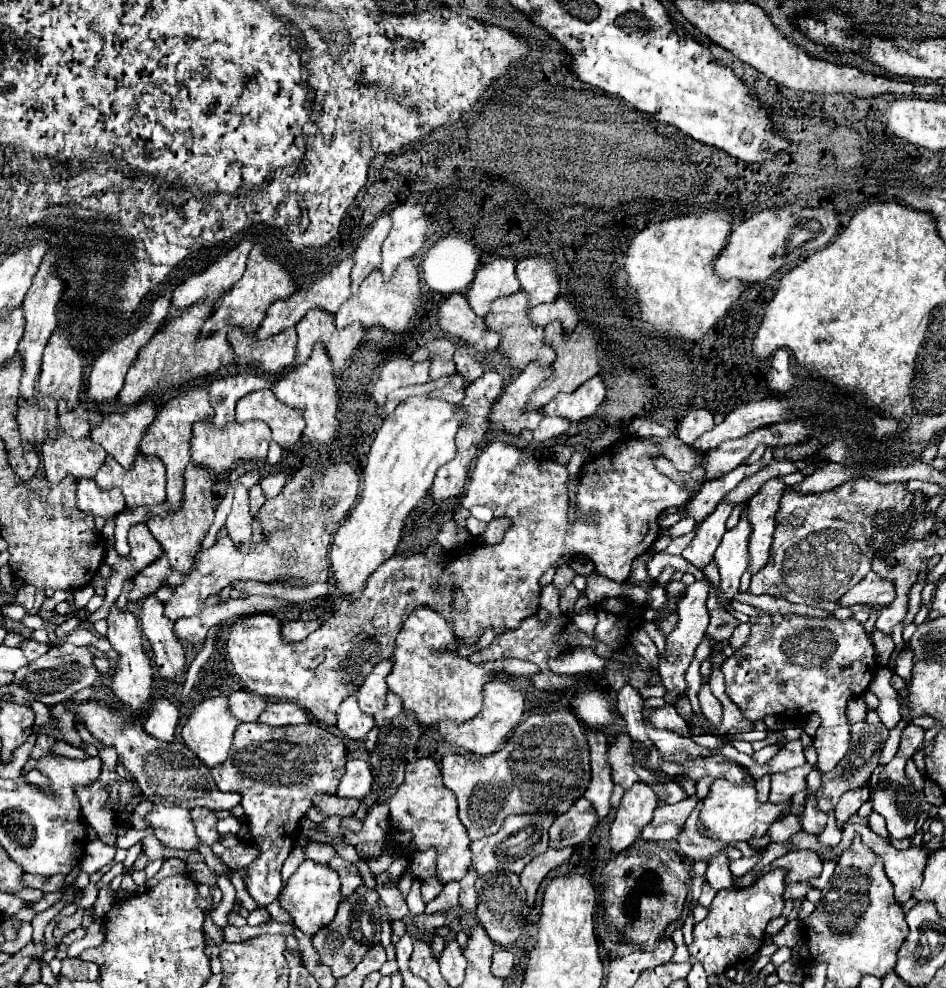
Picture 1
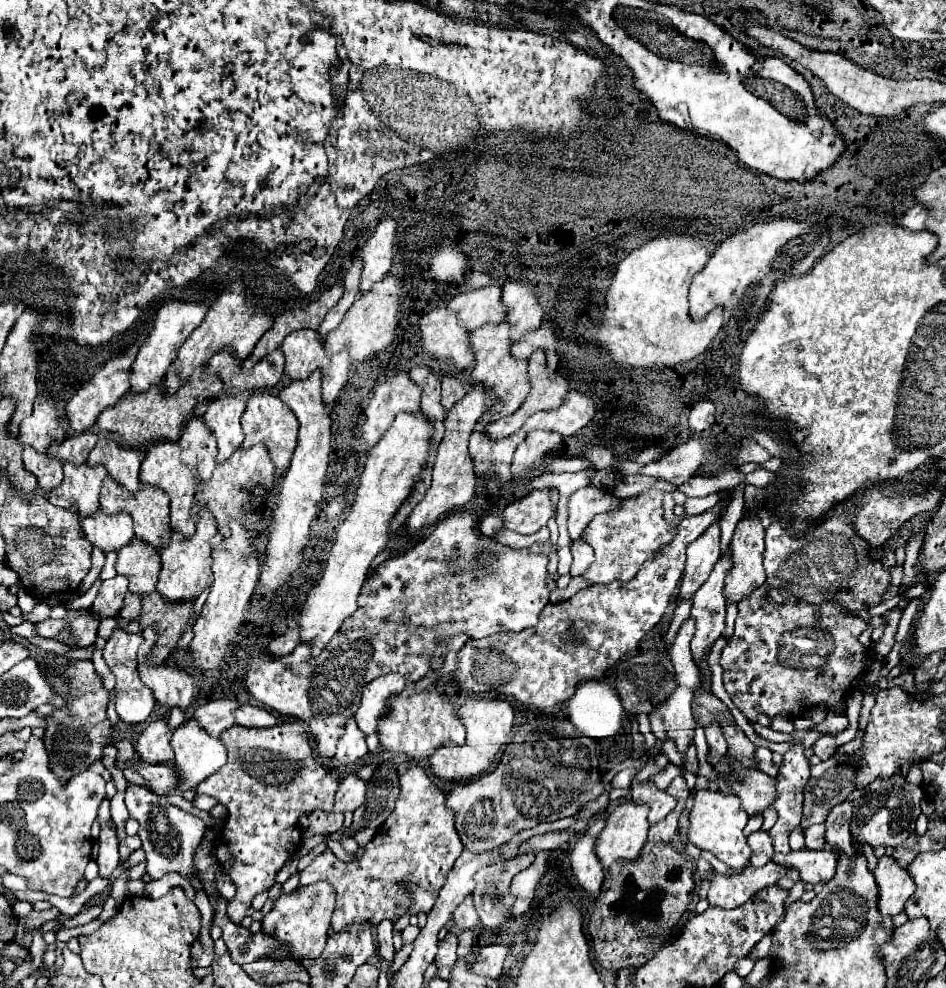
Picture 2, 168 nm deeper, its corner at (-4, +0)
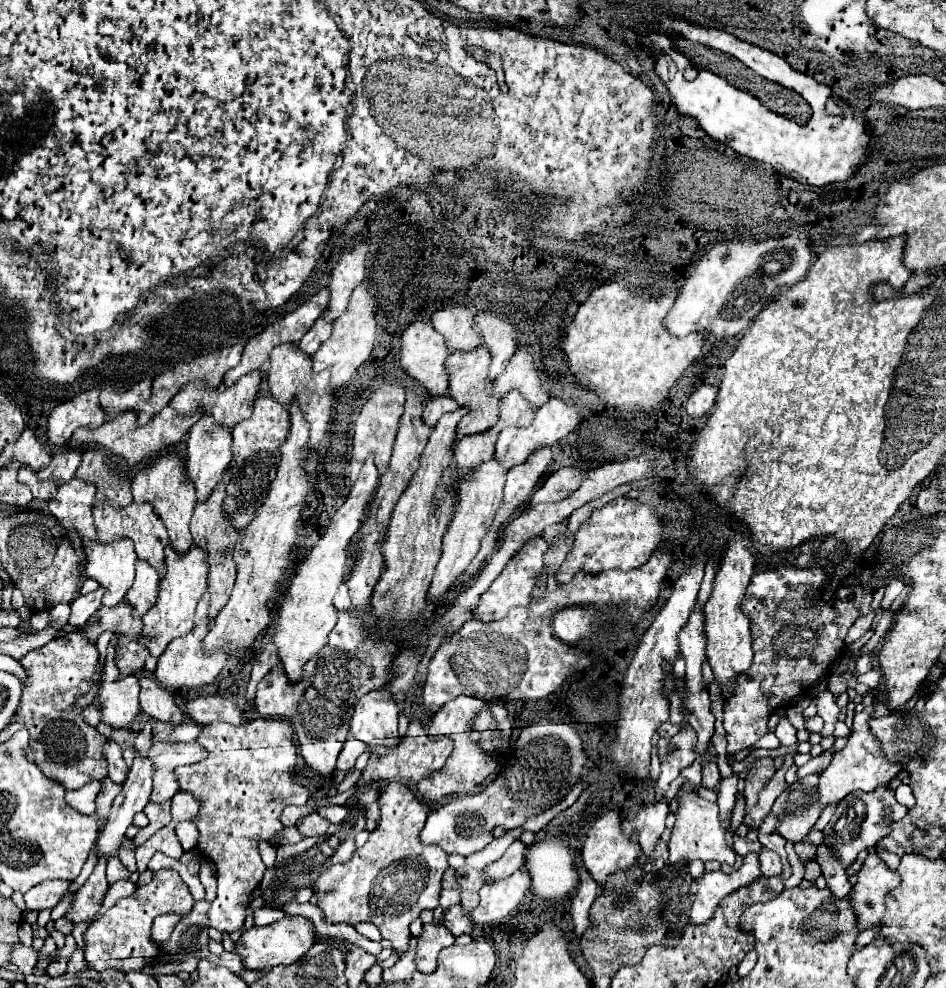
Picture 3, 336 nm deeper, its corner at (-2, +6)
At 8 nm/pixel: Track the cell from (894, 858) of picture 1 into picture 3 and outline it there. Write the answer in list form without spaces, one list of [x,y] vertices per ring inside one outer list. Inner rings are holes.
[[[868,854],[858,872],[858,882],[850,890],[858,930],[876,928],[884,916],[886,894],[900,884],[900,876],[884,866],[876,854]]]

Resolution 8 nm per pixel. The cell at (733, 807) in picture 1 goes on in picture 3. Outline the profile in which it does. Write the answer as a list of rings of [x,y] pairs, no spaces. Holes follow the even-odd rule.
[[[680,792],[678,794],[678,810],[676,810],[676,824],[672,828],[672,838],[668,842],[668,850],[670,850],[670,862],[672,864],[692,864],[694,860],[702,860],[704,864],[710,860],[716,862],[726,862],[726,864],[734,864],[736,854],[732,848],[726,846],[724,842],[724,834],[726,830],[720,824],[720,816],[718,816],[718,804],[716,802],[708,802],[704,798],[700,798],[694,792]]]

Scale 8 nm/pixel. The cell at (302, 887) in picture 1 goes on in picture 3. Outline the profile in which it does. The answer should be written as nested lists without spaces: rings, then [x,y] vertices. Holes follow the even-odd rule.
[[[292,916],[286,920],[278,920],[270,926],[254,926],[246,930],[234,952],[242,958],[242,966],[246,970],[268,970],[280,964],[294,964],[300,956],[304,956],[314,944],[314,926],[304,916]]]

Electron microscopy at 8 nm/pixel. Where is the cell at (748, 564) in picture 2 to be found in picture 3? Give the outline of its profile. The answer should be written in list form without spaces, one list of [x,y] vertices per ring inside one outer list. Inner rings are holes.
[[[738,534],[734,540],[730,540],[730,546],[718,566],[712,594],[704,606],[704,618],[706,618],[706,656],[712,666],[712,674],[722,690],[722,700],[726,702],[736,686],[736,678],[746,672],[752,664],[752,638],[750,638],[750,624],[744,612],[740,610],[744,592],[750,584],[750,578],[754,574],[754,554],[746,546],[744,534]]]

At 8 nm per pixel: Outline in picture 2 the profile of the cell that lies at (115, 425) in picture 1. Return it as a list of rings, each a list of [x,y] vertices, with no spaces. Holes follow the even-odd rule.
[[[102,438],[96,442],[88,456],[90,464],[102,464],[106,466],[108,474],[120,482],[124,488],[136,492],[140,486],[140,450],[136,448],[124,448],[112,438]]]

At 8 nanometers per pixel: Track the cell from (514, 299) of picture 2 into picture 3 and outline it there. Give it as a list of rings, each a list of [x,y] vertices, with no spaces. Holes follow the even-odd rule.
[[[498,314],[476,316],[474,330],[480,332],[482,344],[490,350],[492,364],[488,368],[488,382],[494,382],[516,352],[516,332],[512,330],[510,320],[504,320]]]

